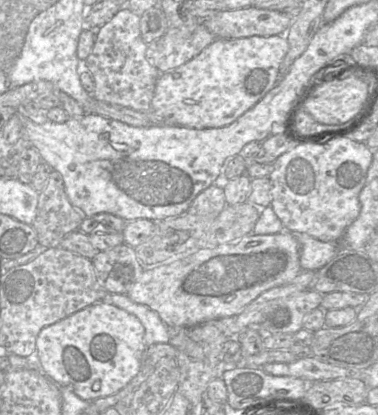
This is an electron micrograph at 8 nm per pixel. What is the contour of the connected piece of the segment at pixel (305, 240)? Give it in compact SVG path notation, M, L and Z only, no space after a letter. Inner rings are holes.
M306 233L293 234L300 245L300 266L302 270L319 270L338 251L338 243L323 242Z

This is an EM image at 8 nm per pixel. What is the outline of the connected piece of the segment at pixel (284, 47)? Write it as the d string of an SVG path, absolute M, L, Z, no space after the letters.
M286 34L269 37L217 39L189 62L161 73L155 87L151 110L165 119L165 125L194 129L220 128L233 123L262 99L279 81L280 66L289 51Z

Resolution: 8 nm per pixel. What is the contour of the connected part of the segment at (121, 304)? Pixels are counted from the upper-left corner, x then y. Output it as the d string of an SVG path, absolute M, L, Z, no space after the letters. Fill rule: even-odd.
M107 294L102 302L121 308L141 321L145 329L146 347L156 343L171 342L171 329L155 311L146 305L133 302L127 294Z

